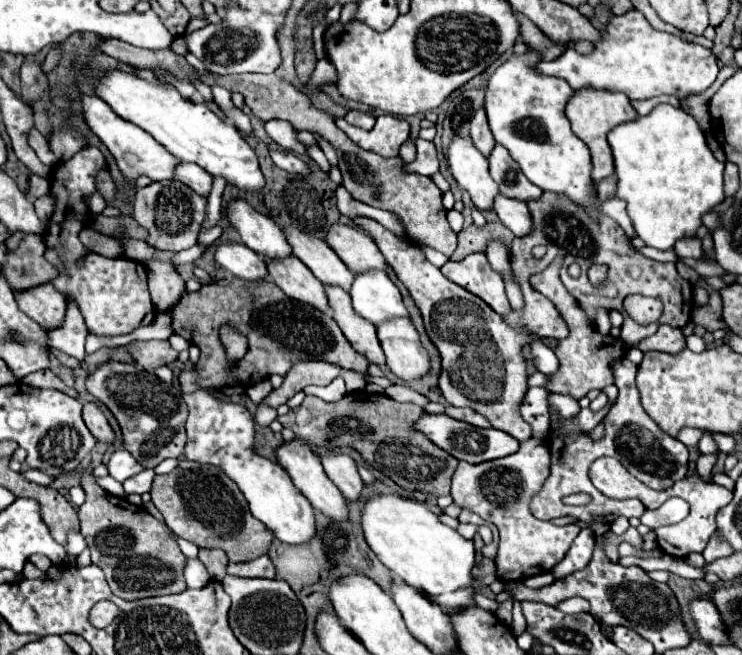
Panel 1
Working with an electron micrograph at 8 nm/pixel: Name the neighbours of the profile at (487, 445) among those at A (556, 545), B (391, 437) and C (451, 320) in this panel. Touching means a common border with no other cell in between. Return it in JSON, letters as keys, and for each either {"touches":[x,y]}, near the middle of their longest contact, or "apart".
{"A":{"touches":[490,459]},"B":{"touches":[432,441]},"C":{"touches":[506,433]}}

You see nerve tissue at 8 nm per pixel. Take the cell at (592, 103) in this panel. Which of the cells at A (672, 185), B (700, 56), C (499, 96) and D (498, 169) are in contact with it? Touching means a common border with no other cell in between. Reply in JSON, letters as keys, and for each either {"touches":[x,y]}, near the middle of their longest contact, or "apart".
{"A":{"touches":[609,144]},"B":{"touches":[605,89]},"C":{"touches":[579,137]},"D":"apart"}

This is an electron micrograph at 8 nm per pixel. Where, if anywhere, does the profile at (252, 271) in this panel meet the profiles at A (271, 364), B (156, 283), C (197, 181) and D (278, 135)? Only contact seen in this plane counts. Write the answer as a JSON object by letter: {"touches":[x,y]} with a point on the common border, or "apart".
{"A":{"touches":[247,280]},"B":"apart","C":"apart","D":"apart"}

